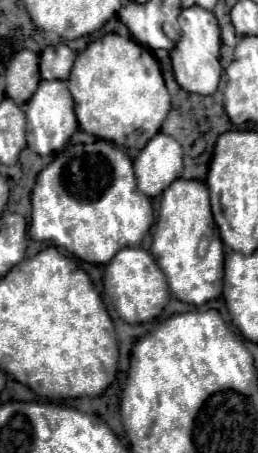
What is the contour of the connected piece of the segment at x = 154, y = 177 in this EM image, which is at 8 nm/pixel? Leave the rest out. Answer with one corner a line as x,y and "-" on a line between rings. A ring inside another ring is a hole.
154,135
134,159
140,191
148,197
160,195
182,173
182,147
174,137

